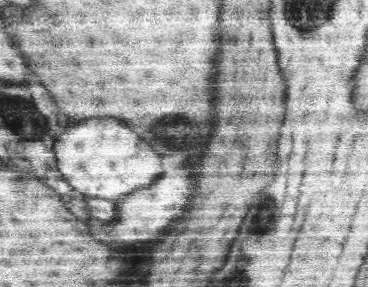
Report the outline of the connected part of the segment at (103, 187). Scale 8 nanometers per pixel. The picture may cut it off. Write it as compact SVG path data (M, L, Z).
M103 117L103 121L87 119L67 129L55 143L54 150L63 177L67 177L75 189L89 197L119 199L153 185L163 173L161 155L155 153L151 145L143 141L129 125L111 117Z

